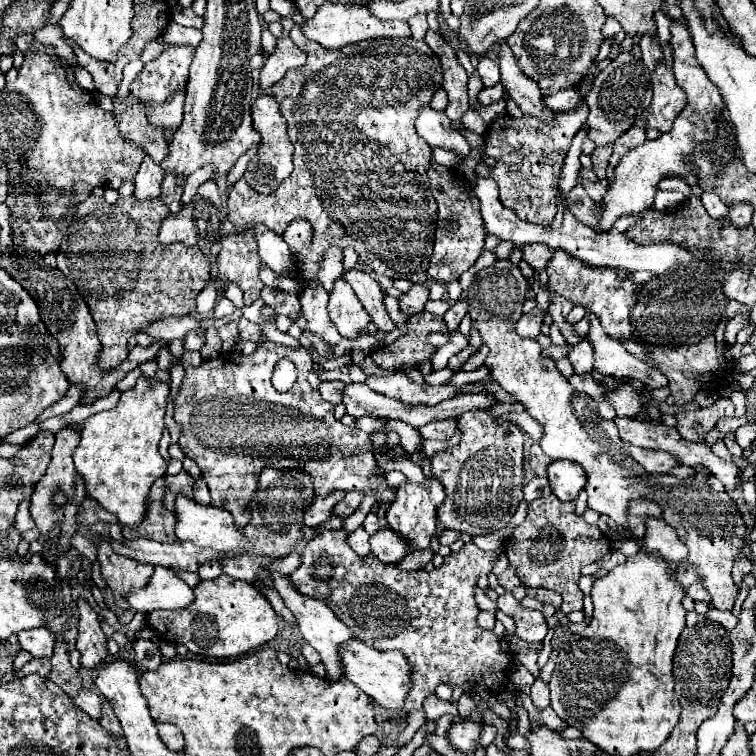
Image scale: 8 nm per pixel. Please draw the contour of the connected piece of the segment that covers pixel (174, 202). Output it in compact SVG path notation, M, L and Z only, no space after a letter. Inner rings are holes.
M166 175L164 181L162 181L162 195L160 195L160 199L168 205L170 215L176 215L180 211L182 187L184 187L184 183L176 183L176 179L172 179L172 175Z

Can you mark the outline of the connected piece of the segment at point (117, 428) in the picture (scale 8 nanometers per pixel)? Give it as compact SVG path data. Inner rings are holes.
M140 377L132 389L122 393L116 409L96 413L84 421L80 445L74 451L76 473L84 481L86 495L128 527L144 521L150 487L166 473L166 461L158 453L158 441L164 431L168 393L166 383L148 383Z

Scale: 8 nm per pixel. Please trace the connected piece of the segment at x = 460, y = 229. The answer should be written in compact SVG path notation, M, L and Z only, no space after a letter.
M434 163L428 169L428 179L430 179L430 193L438 205L436 231L434 231L434 253L430 257L428 275L434 281L446 285L446 283L458 281L460 275L476 263L476 259L482 253L484 239L488 233L484 229L484 221L480 219L480 203L472 195L464 175L458 169L446 169Z

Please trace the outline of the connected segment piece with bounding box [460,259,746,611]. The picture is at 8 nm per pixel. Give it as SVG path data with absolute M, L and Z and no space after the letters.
M508 259L496 261L494 267L480 269L474 275L472 287L460 295L468 301L468 315L472 325L480 333L490 353L484 367L492 379L508 391L516 401L526 405L526 411L544 427L542 451L554 459L576 461L588 475L588 505L590 509L608 515L620 527L628 529L628 503L632 499L648 499L662 507L662 519L676 529L678 539L690 549L684 569L694 567L704 583L704 589L712 595L712 605L720 611L732 609L738 589L732 581L732 567L736 555L742 551L746 535L744 519L734 499L722 491L714 491L708 481L690 483L690 479L678 479L672 475L650 475L640 467L620 445L620 435L614 421L598 415L598 403L574 391L574 387L560 375L556 363L542 357L536 339L520 339L514 331L516 319L522 315L522 303L526 293L526 279L520 269Z

